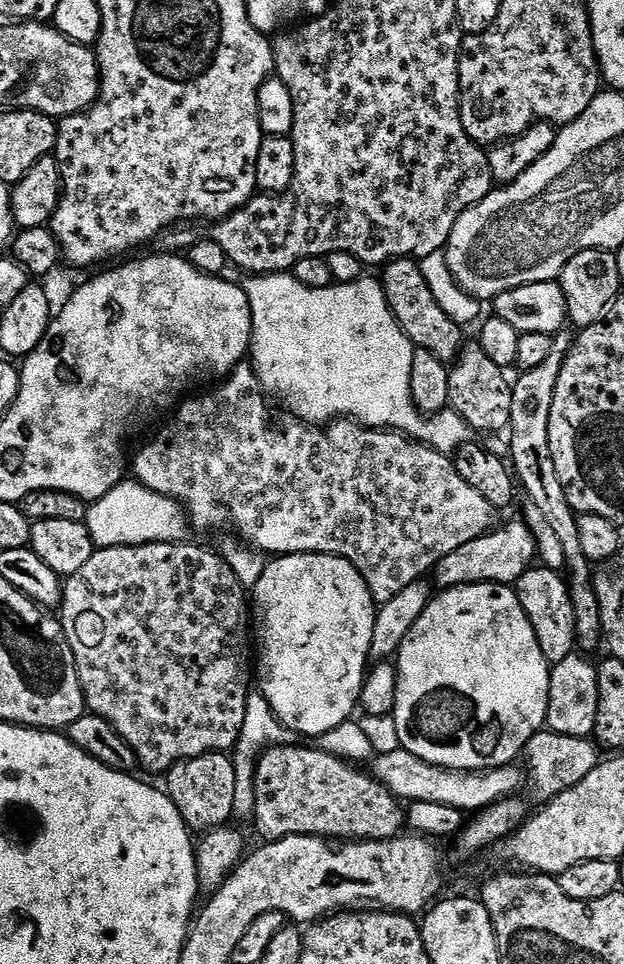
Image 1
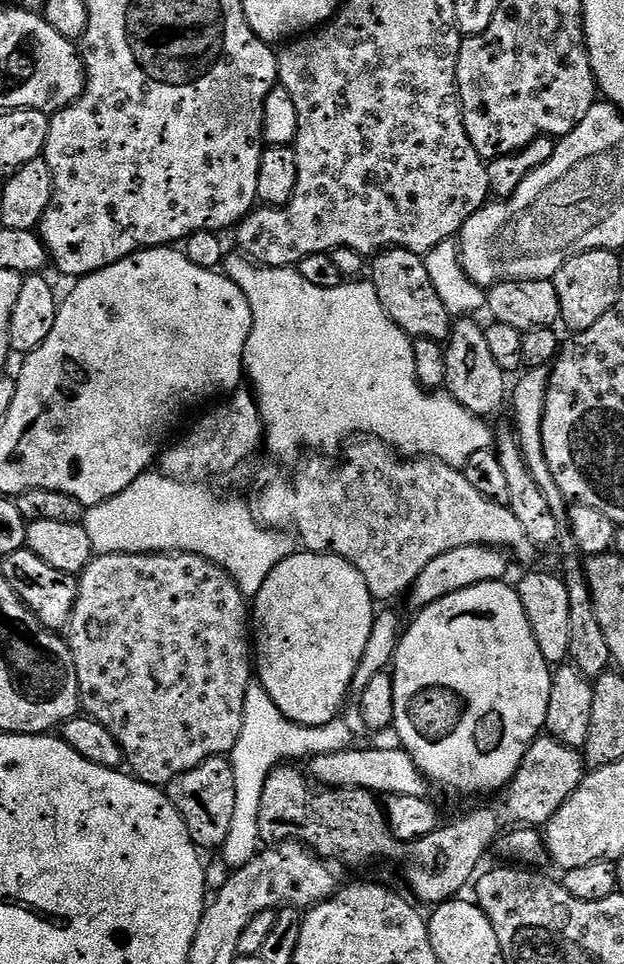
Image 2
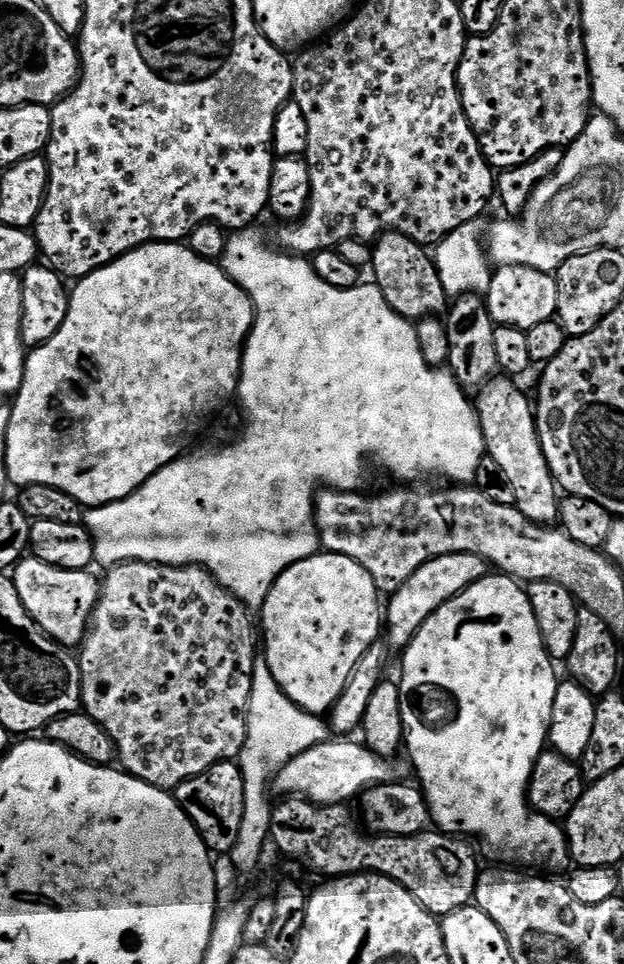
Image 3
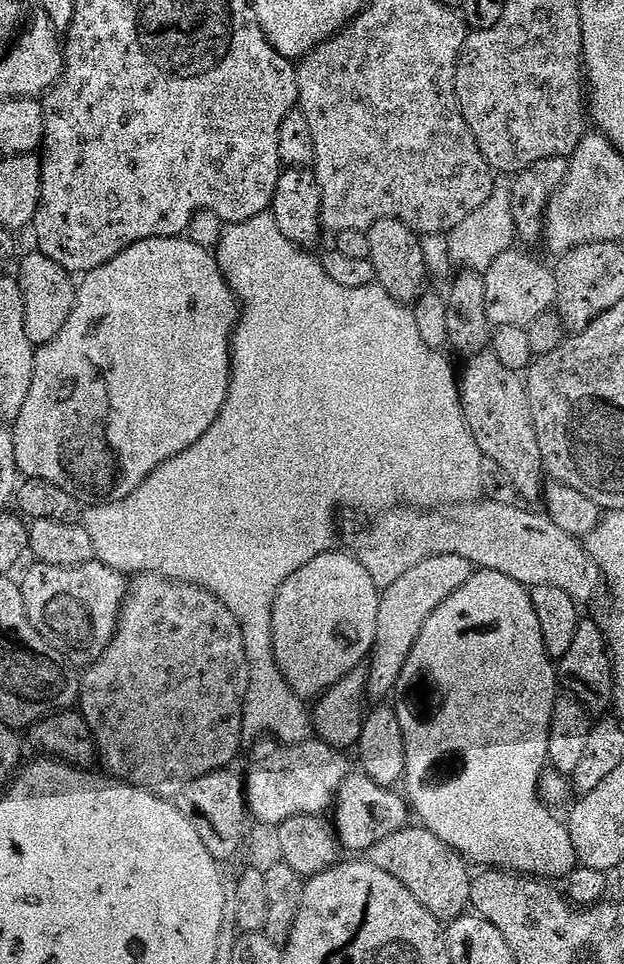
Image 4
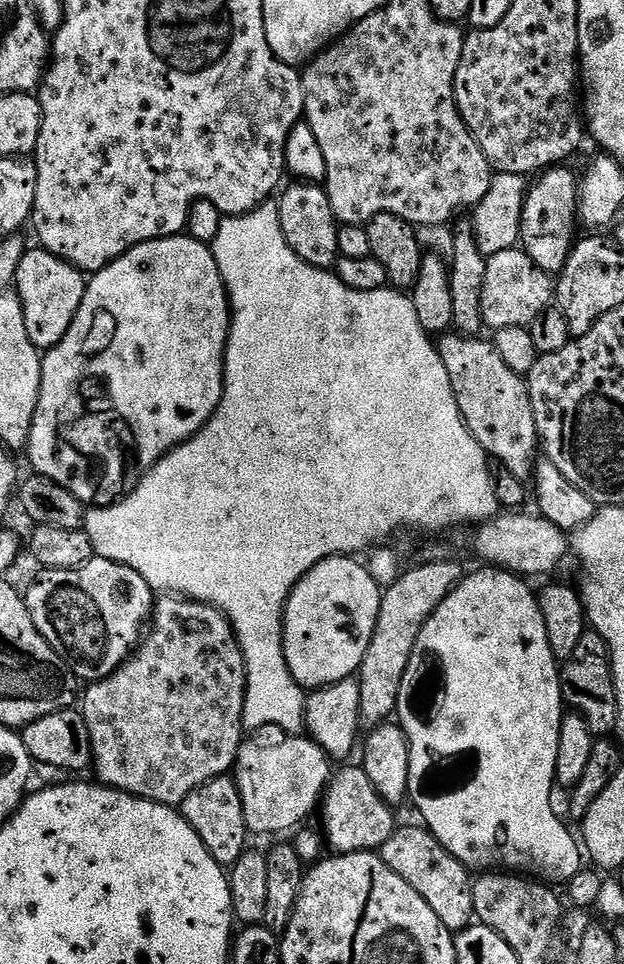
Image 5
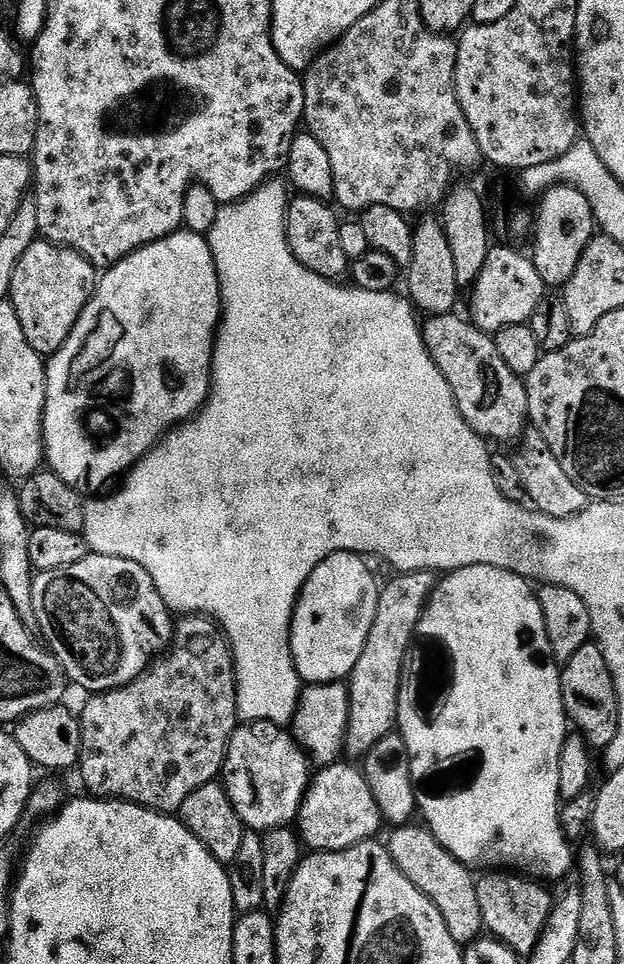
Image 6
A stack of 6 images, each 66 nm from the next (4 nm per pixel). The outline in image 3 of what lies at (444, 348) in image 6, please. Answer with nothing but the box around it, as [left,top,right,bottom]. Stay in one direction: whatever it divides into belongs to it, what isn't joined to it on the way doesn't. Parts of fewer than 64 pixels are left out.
[474,374,561,526]

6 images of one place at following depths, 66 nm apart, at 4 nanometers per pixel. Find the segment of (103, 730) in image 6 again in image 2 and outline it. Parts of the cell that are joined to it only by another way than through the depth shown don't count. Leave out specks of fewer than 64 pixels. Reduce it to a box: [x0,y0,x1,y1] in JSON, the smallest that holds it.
[66,552,254,786]

